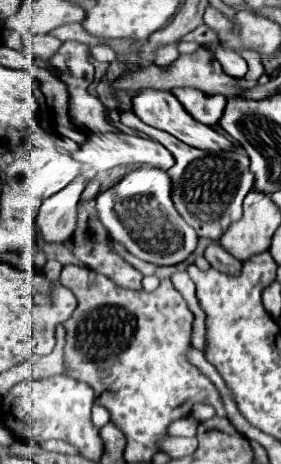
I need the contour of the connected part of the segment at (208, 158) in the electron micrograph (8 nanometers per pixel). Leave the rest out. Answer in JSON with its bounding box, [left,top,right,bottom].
[121,111,253,241]

